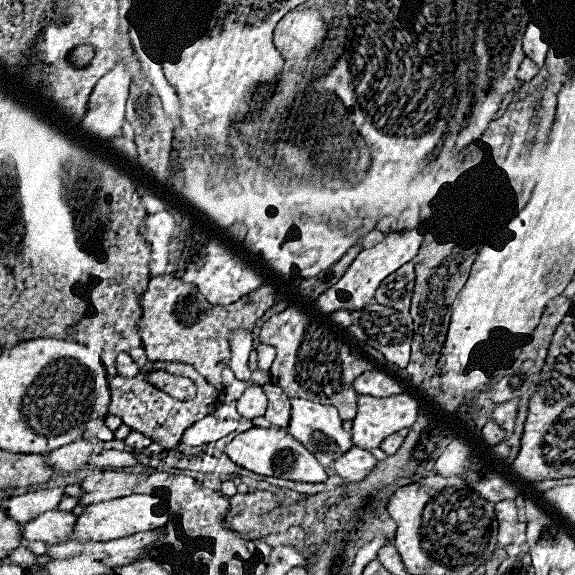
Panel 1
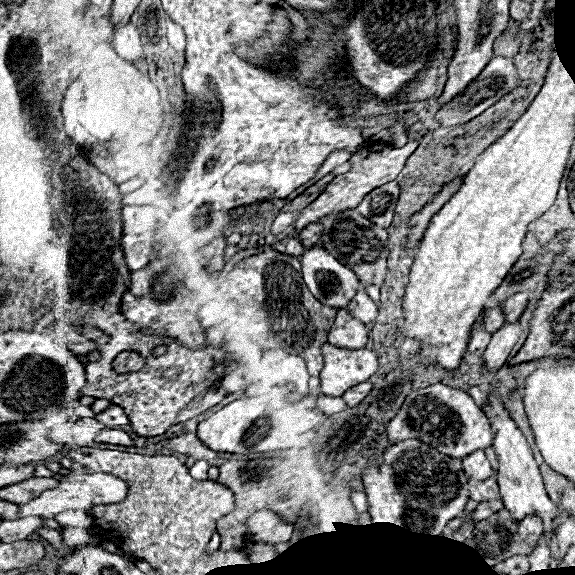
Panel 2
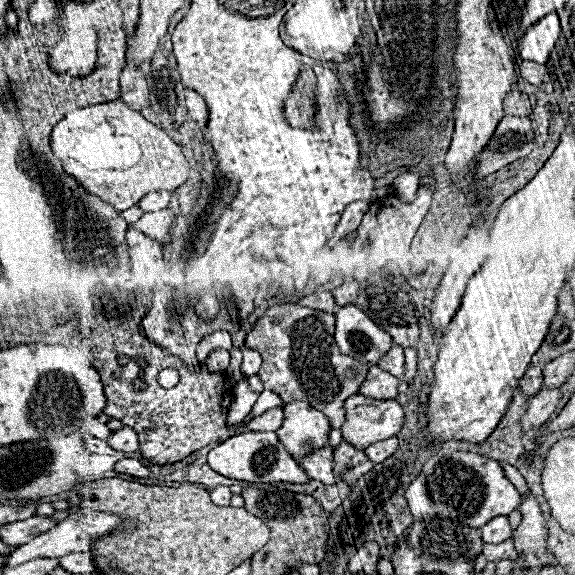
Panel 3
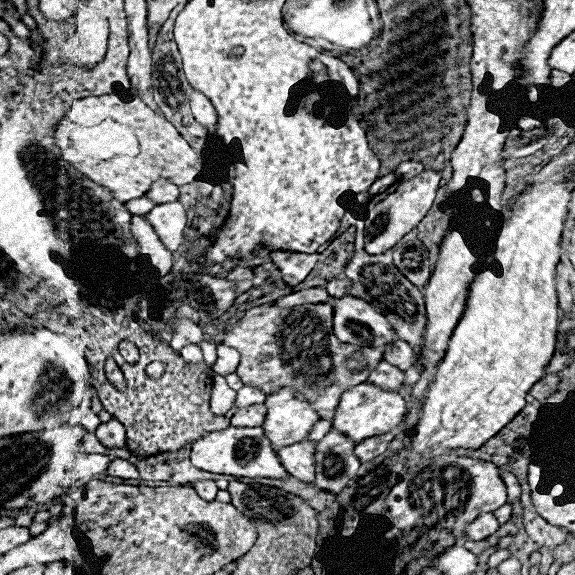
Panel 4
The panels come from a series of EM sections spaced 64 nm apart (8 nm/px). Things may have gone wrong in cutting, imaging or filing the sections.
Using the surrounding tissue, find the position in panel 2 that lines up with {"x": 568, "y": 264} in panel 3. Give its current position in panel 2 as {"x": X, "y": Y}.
{"x": 535, "y": 207}

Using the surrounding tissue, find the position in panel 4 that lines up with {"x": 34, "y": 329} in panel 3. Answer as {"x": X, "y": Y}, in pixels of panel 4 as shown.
{"x": 25, "y": 314}

